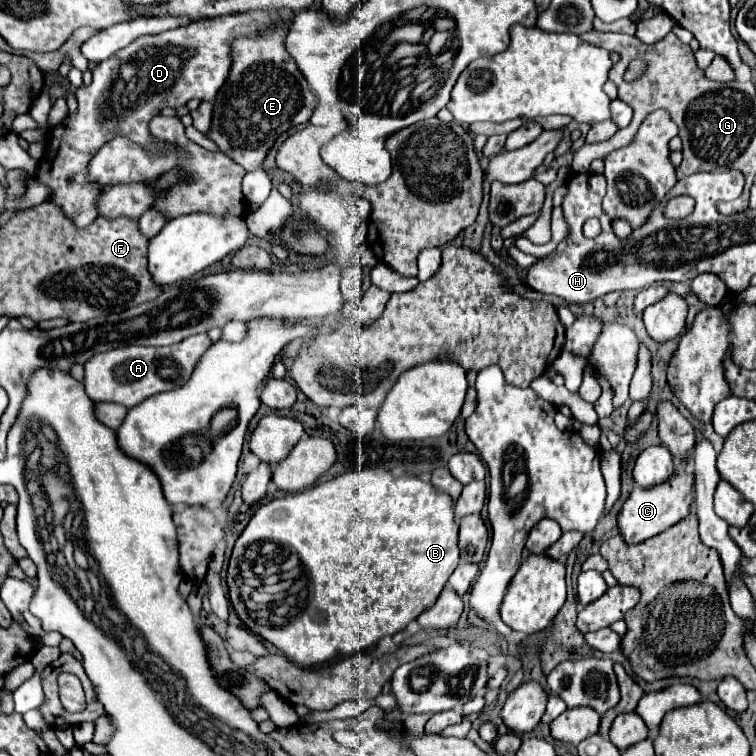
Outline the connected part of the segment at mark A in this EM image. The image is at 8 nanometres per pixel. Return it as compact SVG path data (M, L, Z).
M207 333L191 335L171 347L141 347L141 345L127 345L117 347L107 353L97 353L85 363L85 391L95 401L111 401L125 407L135 407L143 399L177 389L187 383L193 369L197 367L203 353L213 345Z

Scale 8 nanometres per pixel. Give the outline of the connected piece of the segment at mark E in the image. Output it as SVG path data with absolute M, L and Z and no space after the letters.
M283 21L279 27L263 31L263 35L241 35L235 39L231 45L231 75L213 103L211 131L207 137L215 141L223 155L231 157L247 171L259 169L275 139L287 129L307 123L315 109L315 97L309 91L303 73L283 47L289 27L291 23Z

